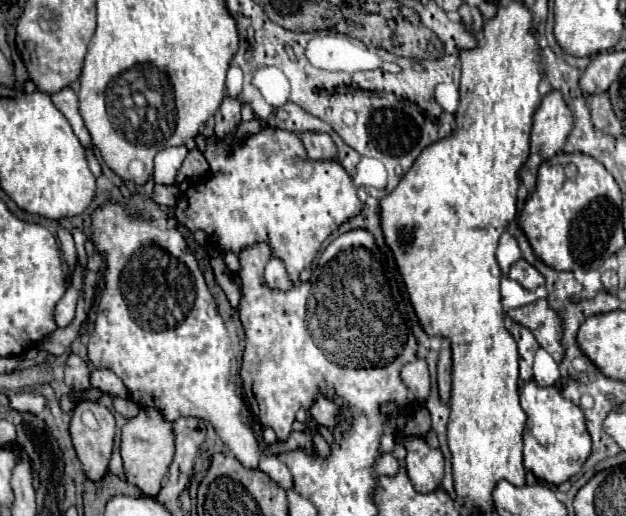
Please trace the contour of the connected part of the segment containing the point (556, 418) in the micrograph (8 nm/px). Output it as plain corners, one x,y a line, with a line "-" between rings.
528,380
522,386
520,404
528,416
524,430
524,468
530,470
540,482
554,486
578,474
590,456
592,446
580,406
564,398
560,388
540,386
536,380

